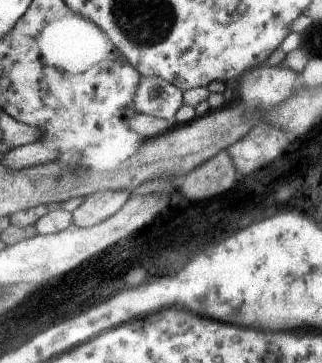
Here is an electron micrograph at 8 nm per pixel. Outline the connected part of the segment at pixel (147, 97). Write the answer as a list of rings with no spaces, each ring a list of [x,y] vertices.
[[[142,76],[133,97],[138,114],[148,114],[173,121],[173,115],[183,104],[182,92],[162,78]]]

